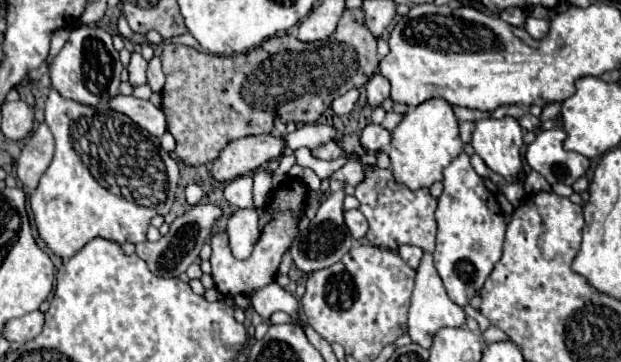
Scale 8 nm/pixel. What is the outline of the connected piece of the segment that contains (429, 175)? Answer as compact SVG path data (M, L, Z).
M430 99L410 109L398 127L392 131L390 143L390 161L392 175L398 183L406 185L412 191L428 189L432 183L442 181L442 171L462 153L464 145L458 137L458 121L452 113L452 107L444 99Z

